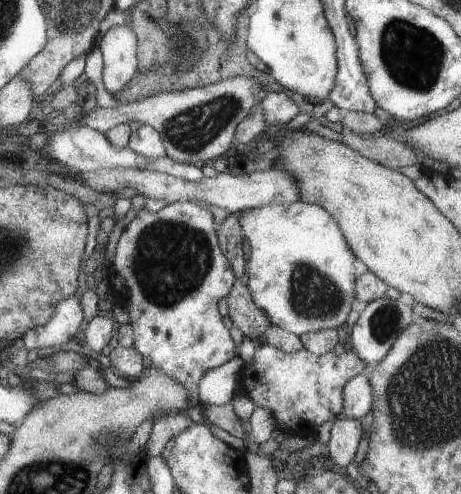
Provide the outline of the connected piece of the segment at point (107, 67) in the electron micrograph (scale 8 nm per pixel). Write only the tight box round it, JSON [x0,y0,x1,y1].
[99,23,139,92]

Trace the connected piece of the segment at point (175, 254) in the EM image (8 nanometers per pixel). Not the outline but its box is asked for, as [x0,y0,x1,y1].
[108,201,238,398]

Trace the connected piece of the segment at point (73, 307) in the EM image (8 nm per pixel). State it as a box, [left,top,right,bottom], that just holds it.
[22,295,82,351]

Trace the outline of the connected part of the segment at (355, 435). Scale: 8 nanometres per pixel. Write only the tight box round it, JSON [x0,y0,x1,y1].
[326,419,362,468]

